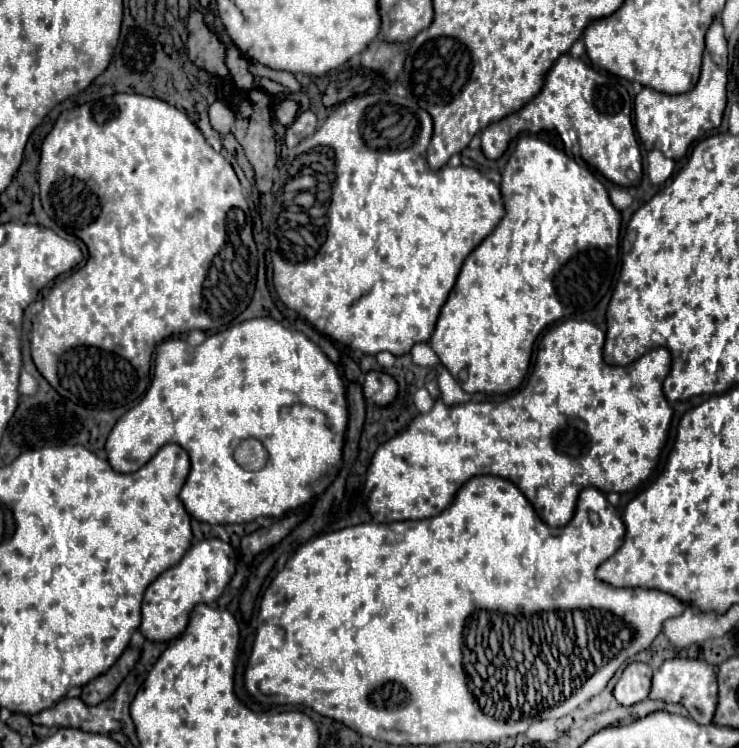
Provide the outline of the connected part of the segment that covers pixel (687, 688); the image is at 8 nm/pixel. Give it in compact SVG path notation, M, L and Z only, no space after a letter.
M668 659L652 677L652 689L648 699L660 699L668 703L680 703L688 709L690 717L700 725L710 725L716 711L716 673L714 667L694 659Z

